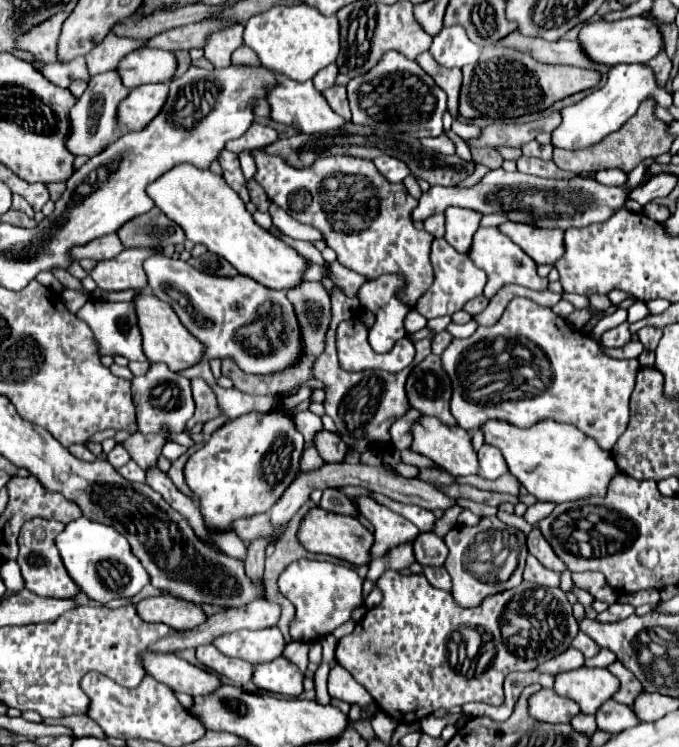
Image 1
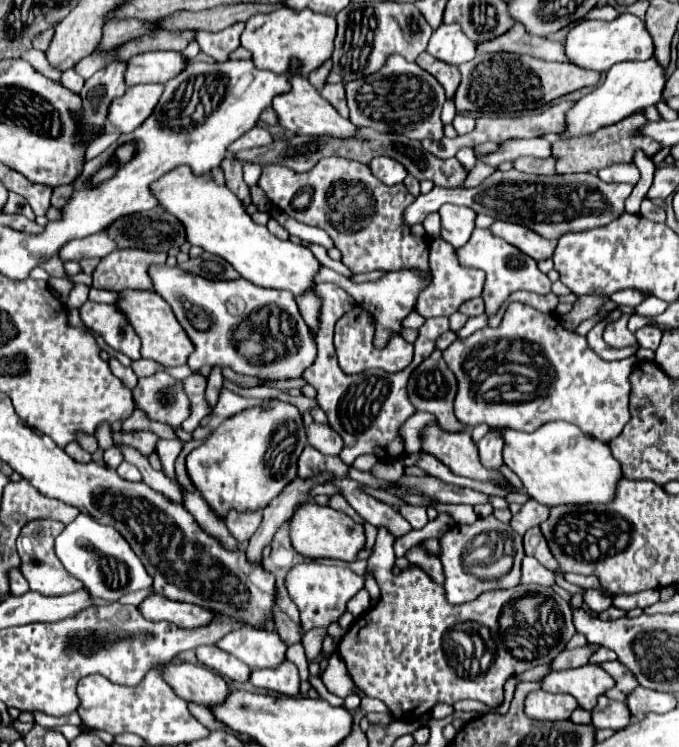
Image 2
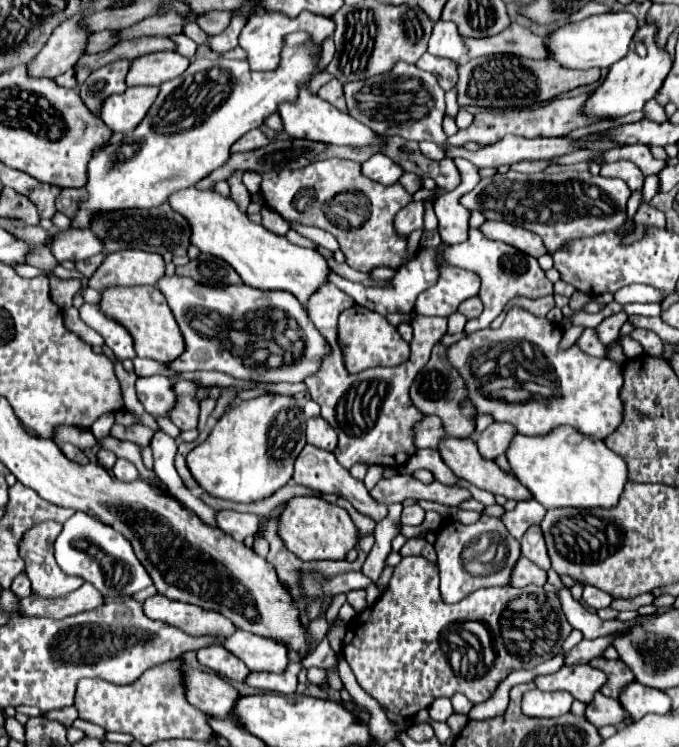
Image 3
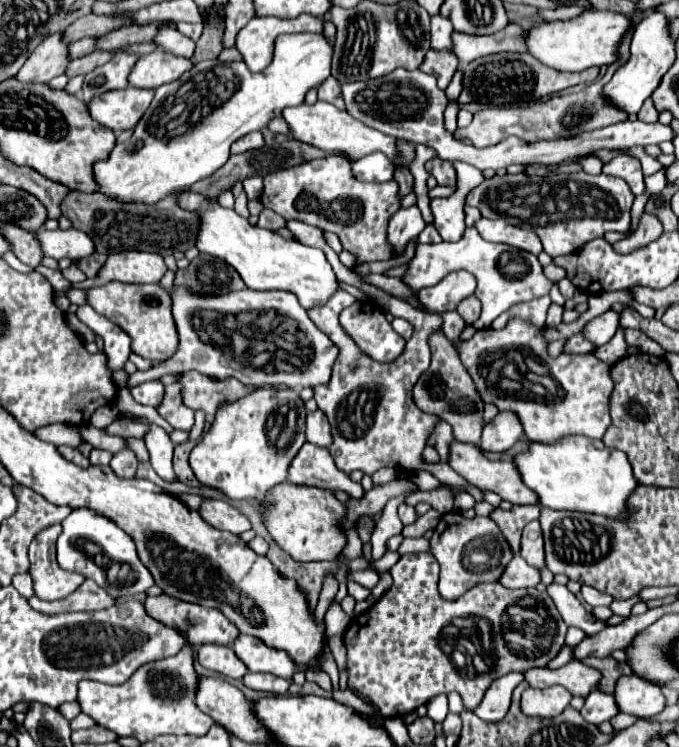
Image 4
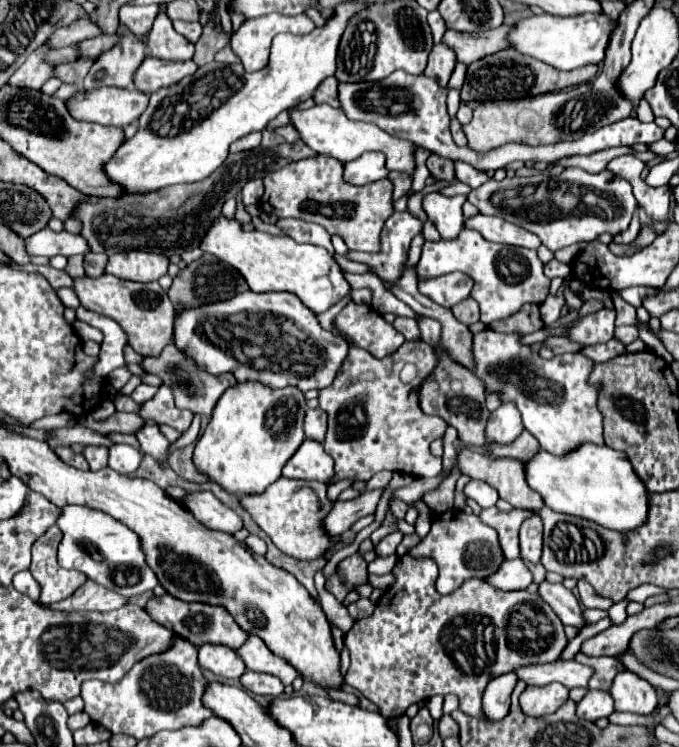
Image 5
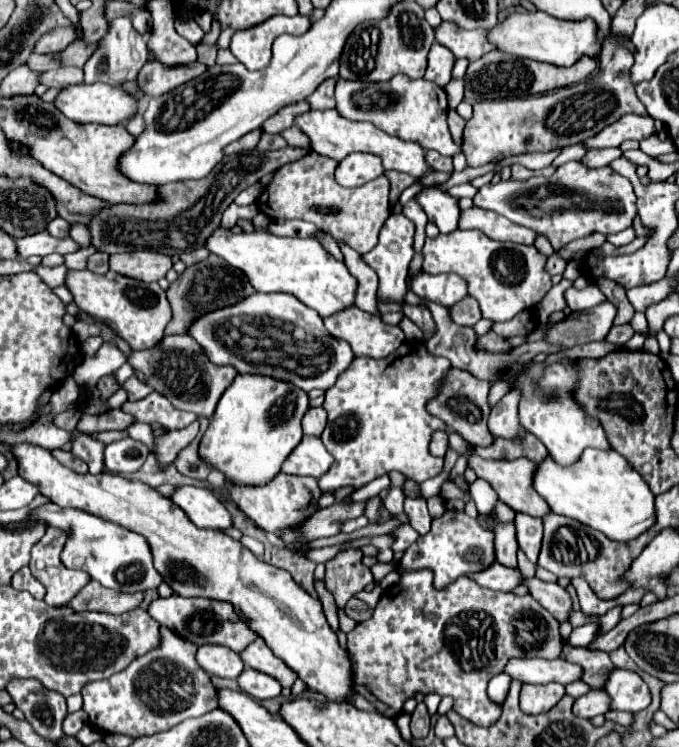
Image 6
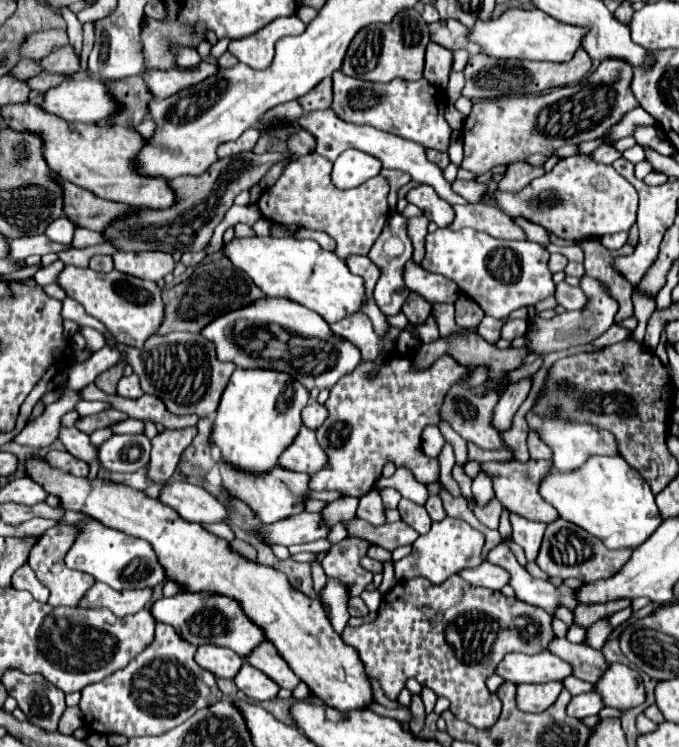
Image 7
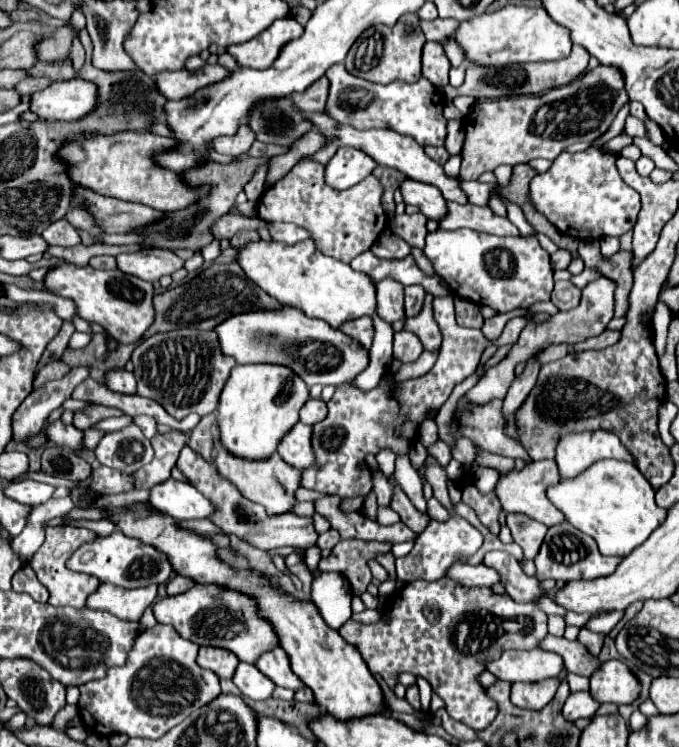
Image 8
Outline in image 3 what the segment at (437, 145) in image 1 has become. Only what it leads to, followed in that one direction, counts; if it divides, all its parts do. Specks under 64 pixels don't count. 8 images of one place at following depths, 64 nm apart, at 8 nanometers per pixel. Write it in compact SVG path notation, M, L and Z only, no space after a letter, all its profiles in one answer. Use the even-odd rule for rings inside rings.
M580 94L576 98L560 96L560 98L554 98L546 104L542 104L536 110L492 110L492 112L482 112L482 114L476 114L474 124L468 130L458 130L446 142L450 146L466 146L468 142L478 142L478 144L486 146L486 144L496 144L506 134L518 134L518 136L526 136L526 138L566 136L570 132L574 132L576 128L586 126L584 122L580 122L580 106L584 106L584 98L588 98L588 94ZM422 142L422 144L420 144L420 150L431 160L439 161L446 156L444 148L442 148L442 146L436 146L434 142Z

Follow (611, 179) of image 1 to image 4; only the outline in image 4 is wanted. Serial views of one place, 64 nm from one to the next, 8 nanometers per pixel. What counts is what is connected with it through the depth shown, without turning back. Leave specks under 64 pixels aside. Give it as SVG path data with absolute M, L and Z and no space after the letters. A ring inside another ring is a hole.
M626 154L616 156L610 164L606 164L606 166L602 168L602 172L626 180L626 184L632 188L634 194L642 194L642 192L644 192L644 180L642 180L640 162L634 160L632 156L626 156Z

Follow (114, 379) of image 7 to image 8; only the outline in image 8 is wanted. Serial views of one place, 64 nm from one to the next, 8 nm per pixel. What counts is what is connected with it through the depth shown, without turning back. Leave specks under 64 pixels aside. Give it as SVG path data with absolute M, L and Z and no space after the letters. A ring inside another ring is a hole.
M94 334L94 338L90 340L90 344L86 348L80 348L80 350L66 348L60 360L64 360L70 368L92 366L92 378L98 384L106 384L106 372L122 370L126 366L126 362L130 360L134 346L138 346L138 344L140 342L136 342L132 346L120 346L118 344L116 350L108 350L104 336Z

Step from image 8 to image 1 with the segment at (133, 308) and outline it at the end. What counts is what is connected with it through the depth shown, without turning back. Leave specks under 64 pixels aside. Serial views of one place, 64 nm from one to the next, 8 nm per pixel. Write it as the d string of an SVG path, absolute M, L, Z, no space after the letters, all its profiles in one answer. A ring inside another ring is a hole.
M140 294L134 298L134 302L144 338L144 354L150 362L166 362L172 372L180 372L202 362L206 346L200 340L192 338L192 334L182 326L182 322L178 320L172 306L168 306L168 302L162 302L154 294Z

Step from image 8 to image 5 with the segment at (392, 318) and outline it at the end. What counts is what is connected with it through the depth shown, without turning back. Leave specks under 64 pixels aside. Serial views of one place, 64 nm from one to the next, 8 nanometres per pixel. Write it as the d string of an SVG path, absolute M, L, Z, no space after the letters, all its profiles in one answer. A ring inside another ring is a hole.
M408 210L394 212L384 224L380 254L348 252L346 258L352 262L366 262L374 268L374 272L382 280L394 282L404 270L410 242L416 234L420 234L420 230L422 230L422 222L416 216L412 216Z

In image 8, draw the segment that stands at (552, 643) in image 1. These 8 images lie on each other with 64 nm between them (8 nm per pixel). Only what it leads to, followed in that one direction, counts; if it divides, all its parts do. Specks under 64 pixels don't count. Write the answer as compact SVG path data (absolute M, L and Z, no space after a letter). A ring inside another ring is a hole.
M442 578L440 582L424 582L414 580L404 584L388 602L384 610L384 618L376 624L358 624L348 620L338 632L340 636L356 646L368 664L372 674L380 674L384 682L394 690L398 684L398 676L402 672L410 672L430 682L432 690L446 702L446 712L466 726L474 730L484 730L484 726L492 724L498 714L498 704L486 694L480 686L478 676L486 670L488 662L500 658L506 650L534 650L548 636L546 614L536 604L518 604L508 594L496 594L492 588L468 588L450 578Z

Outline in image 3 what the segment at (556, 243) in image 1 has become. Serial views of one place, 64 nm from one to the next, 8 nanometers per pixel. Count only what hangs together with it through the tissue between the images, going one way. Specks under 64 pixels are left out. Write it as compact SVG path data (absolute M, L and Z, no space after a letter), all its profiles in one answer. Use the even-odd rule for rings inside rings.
M488 220L488 222L484 222L484 226L480 230L484 232L484 236L488 236L492 240L502 240L506 244L512 244L514 248L518 248L524 254L530 254L534 258L540 258L548 252L538 234L532 234L530 230L524 230L520 226L512 226L508 222Z

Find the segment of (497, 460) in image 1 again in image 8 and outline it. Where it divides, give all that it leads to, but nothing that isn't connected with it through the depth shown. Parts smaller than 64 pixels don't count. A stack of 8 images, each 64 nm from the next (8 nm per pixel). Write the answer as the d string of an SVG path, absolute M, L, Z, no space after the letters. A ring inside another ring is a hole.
M536 358L528 360L526 370L524 370L520 376L516 376L516 380L512 382L512 386L508 388L506 398L502 400L502 416L504 416L504 418L512 416L512 414L522 406L522 402L526 400L526 396L530 394L530 390L532 390L534 384L536 384L538 372L540 372L540 364L536 362Z

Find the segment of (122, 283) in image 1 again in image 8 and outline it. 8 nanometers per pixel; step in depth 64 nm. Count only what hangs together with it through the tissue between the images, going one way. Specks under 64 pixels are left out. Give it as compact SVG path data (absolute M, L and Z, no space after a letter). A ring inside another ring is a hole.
M148 250L144 252L130 252L130 254L118 254L116 256L118 270L124 270L126 274L138 276L148 282L158 282L162 276L172 274L174 270L184 266L184 260L180 260L174 252L168 250Z

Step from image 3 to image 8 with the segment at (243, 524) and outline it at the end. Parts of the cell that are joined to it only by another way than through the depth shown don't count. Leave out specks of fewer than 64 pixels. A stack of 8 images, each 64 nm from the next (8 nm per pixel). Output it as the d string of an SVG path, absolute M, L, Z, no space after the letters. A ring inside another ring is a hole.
M168 478L166 482L158 484L150 492L150 504L166 514L172 514L178 520L196 520L196 518L210 518L216 508L214 504L198 492L192 484Z

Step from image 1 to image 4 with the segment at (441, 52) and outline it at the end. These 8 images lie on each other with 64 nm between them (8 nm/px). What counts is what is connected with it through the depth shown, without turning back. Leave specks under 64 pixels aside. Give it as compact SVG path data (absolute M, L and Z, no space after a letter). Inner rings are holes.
M432 16L432 50L448 50L454 52L452 44L452 22L442 16Z

